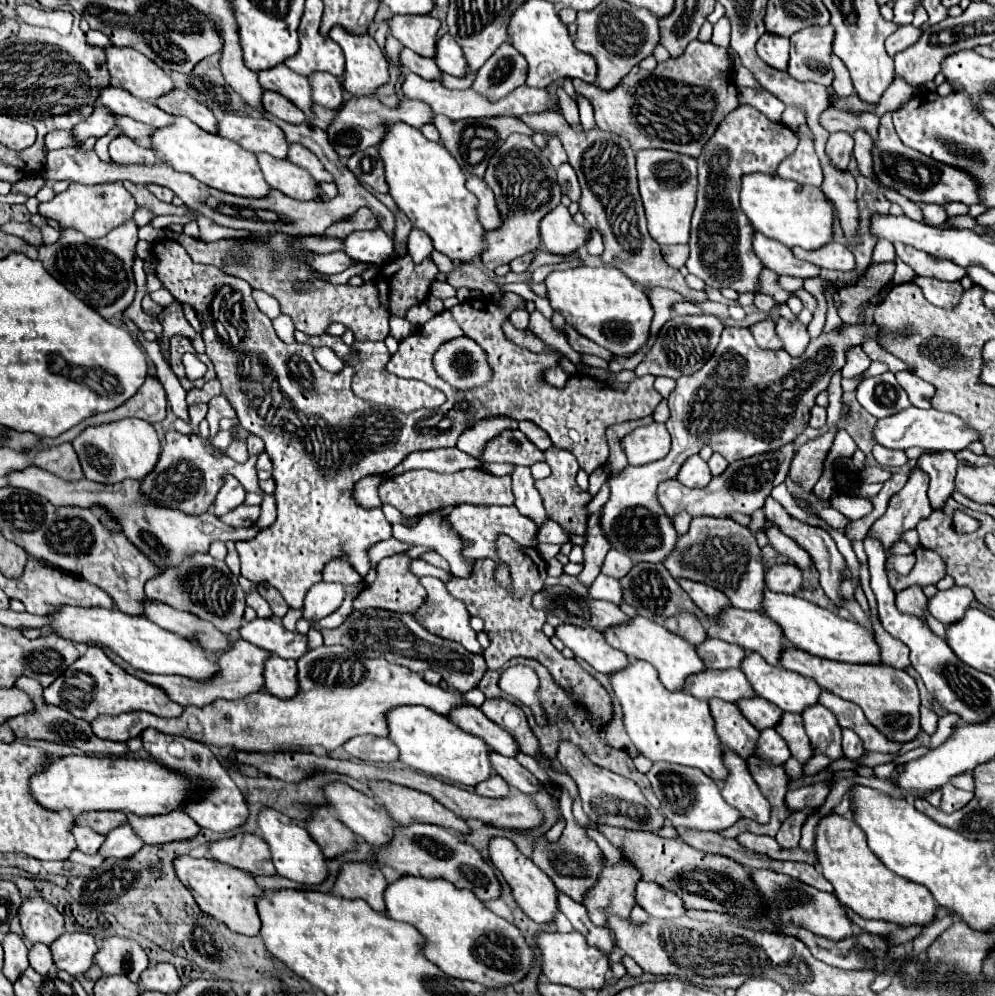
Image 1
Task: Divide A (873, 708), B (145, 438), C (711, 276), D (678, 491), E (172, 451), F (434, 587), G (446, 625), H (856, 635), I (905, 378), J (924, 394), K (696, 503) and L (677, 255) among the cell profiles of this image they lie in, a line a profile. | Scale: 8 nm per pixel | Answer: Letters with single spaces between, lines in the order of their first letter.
A
B
C
D K
E
F G
H
I J
L

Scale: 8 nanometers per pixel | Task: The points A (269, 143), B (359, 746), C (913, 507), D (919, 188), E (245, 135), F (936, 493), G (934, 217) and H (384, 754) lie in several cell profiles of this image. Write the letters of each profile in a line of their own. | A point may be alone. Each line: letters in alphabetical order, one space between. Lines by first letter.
A E
B H
C
D
F
G

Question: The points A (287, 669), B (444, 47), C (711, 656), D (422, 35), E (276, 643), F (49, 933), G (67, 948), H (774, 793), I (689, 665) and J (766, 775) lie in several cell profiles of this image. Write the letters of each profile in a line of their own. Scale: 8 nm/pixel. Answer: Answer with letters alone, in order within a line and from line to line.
A
B
C
D
E
F
G
H J
I

